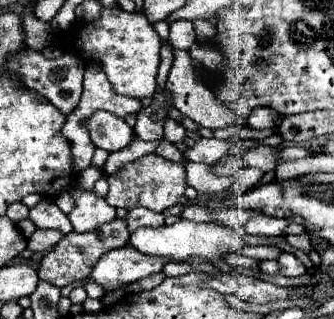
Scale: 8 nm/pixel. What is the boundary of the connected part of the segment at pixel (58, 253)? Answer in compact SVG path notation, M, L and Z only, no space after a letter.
M115 219L113 223L107 223L95 231L89 231L89 233L67 233L63 235L63 239L51 249L45 253L41 265L39 265L39 279L43 281L49 281L57 287L65 287L73 281L81 281L81 279L87 279L93 265L97 263L97 259L103 255L103 253L109 253L117 247L125 247L129 243L129 229L127 229L127 223L125 219Z

